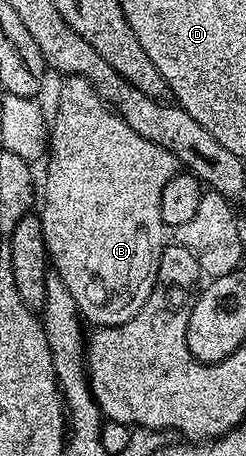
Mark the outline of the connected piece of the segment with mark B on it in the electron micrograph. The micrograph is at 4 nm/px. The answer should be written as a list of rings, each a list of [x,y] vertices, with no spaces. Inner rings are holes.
[[[70,75],[63,82],[64,84],[60,87],[60,100],[56,103],[56,120],[53,118],[50,123],[50,146],[46,152],[48,176],[42,179],[44,211],[39,212],[50,267],[58,277],[62,277],[62,281],[66,281],[66,289],[70,289],[70,294],[74,296],[81,316],[89,324],[92,322],[92,325],[96,327],[122,325],[126,321],[130,321],[130,317],[134,317],[138,313],[138,309],[142,309],[142,305],[146,305],[146,301],[156,284],[158,261],[166,246],[166,238],[164,239],[166,228],[160,212],[162,189],[166,189],[166,181],[170,181],[170,177],[177,175],[178,164],[176,158],[169,151],[154,145],[154,141],[146,141],[146,137],[138,137],[138,133],[134,133],[134,129],[130,129],[130,125],[126,125],[126,121],[122,121],[120,115],[117,115],[107,103],[101,101],[98,93],[85,79],[77,75]]]

